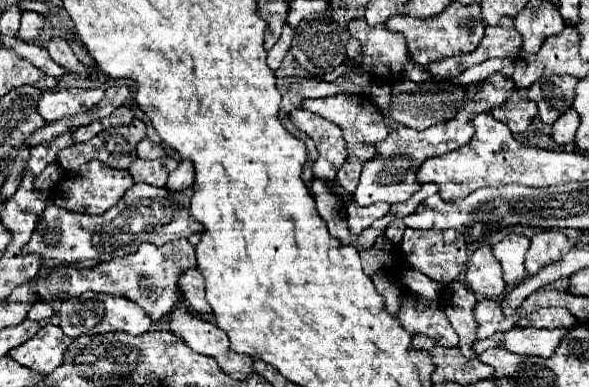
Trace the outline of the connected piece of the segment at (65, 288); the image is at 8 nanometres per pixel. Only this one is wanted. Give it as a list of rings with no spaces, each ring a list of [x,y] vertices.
[[[178,239],[162,247],[156,247],[152,243],[142,243],[134,255],[126,255],[110,263],[98,263],[96,267],[90,267],[90,269],[76,269],[76,267],[62,265],[58,267],[58,273],[48,271],[40,275],[36,279],[34,289],[44,301],[66,301],[86,291],[122,295],[134,301],[138,307],[142,307],[152,321],[160,321],[162,317],[170,315],[178,303],[186,305],[186,301],[182,299],[178,277],[192,267],[196,267],[196,251],[194,251],[194,245],[190,245],[186,239],[182,241]]]

